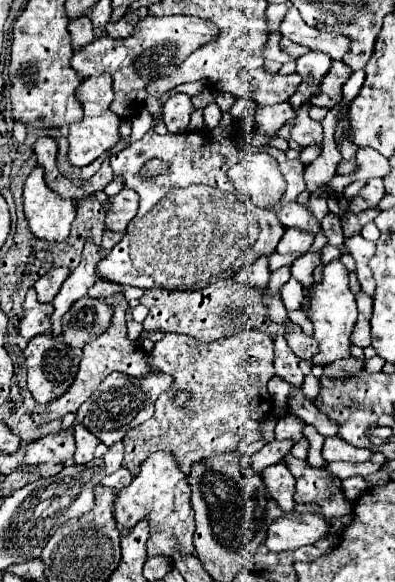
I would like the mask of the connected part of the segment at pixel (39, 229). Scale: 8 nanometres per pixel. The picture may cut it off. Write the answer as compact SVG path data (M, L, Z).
M36 166L24 184L24 214L30 230L40 240L64 242L76 216L74 200L62 200L44 182L42 166Z

